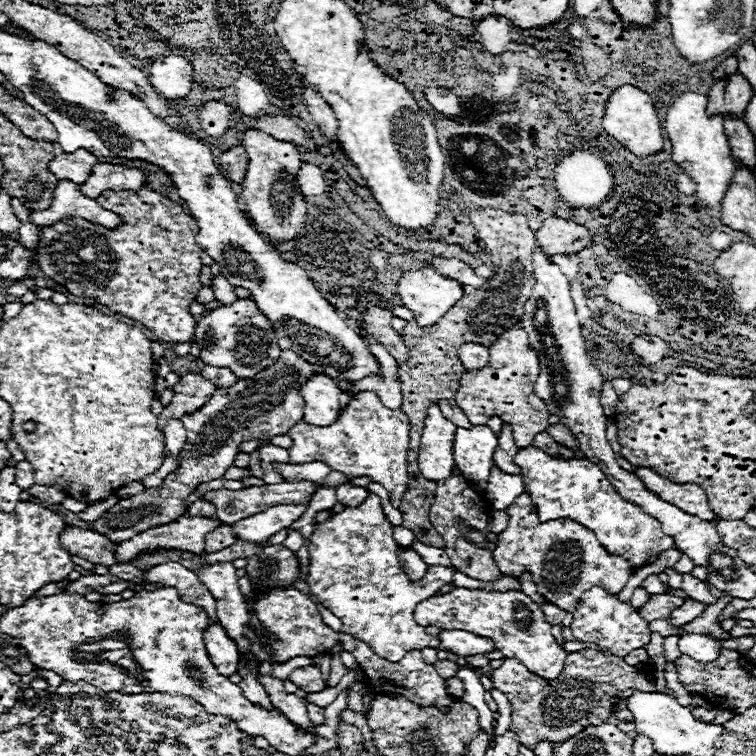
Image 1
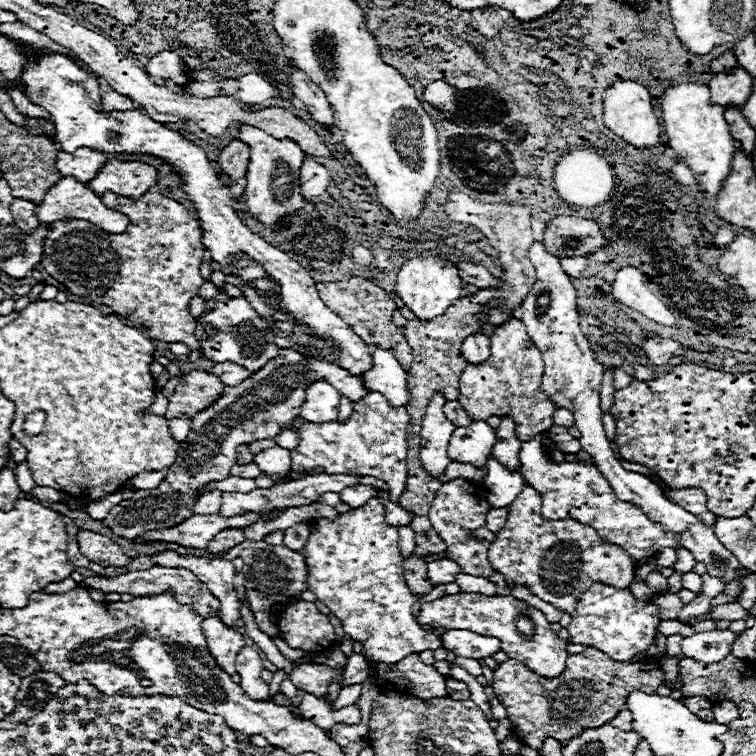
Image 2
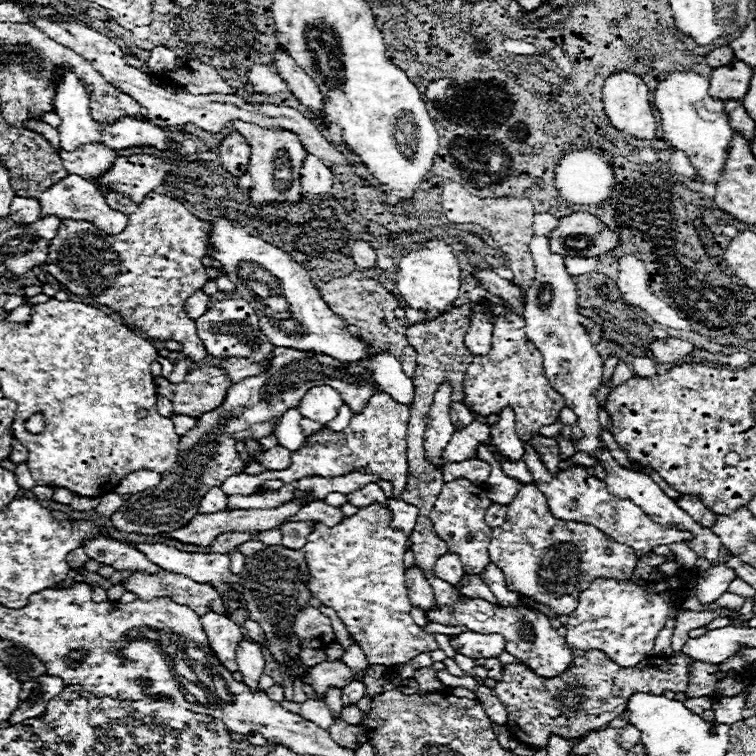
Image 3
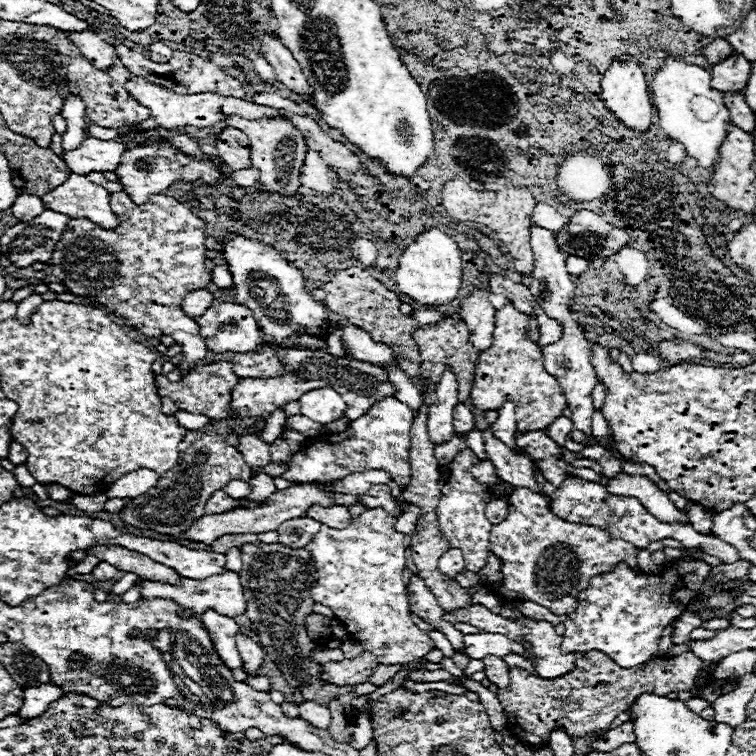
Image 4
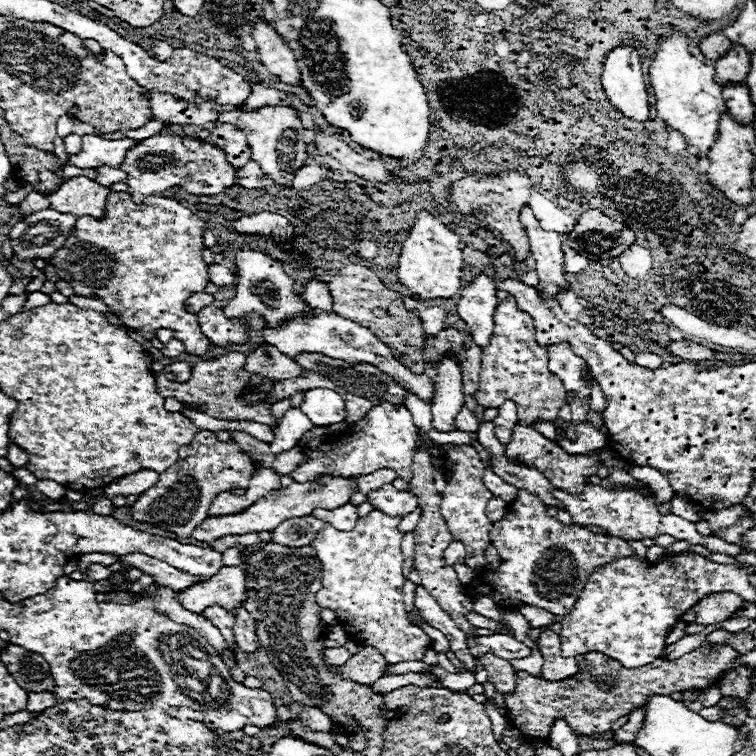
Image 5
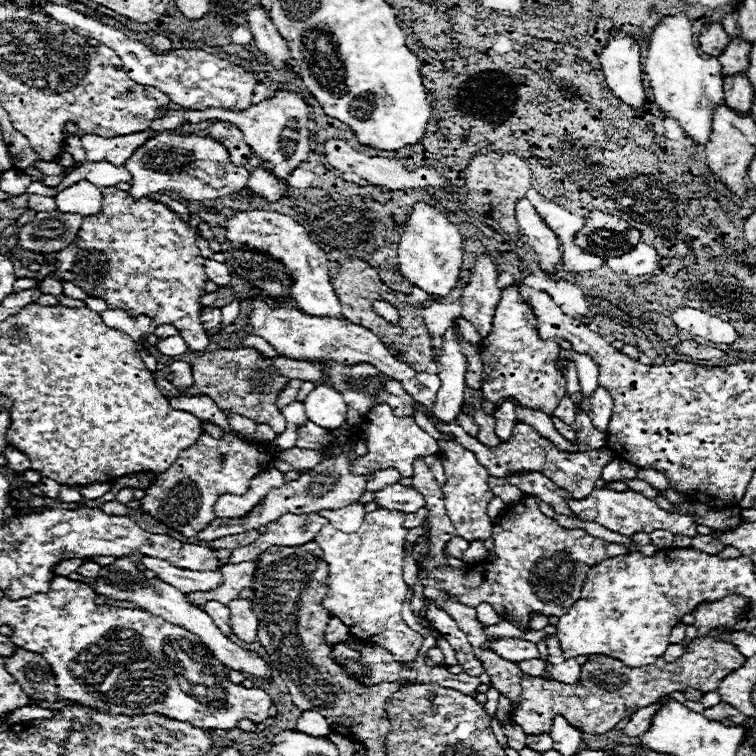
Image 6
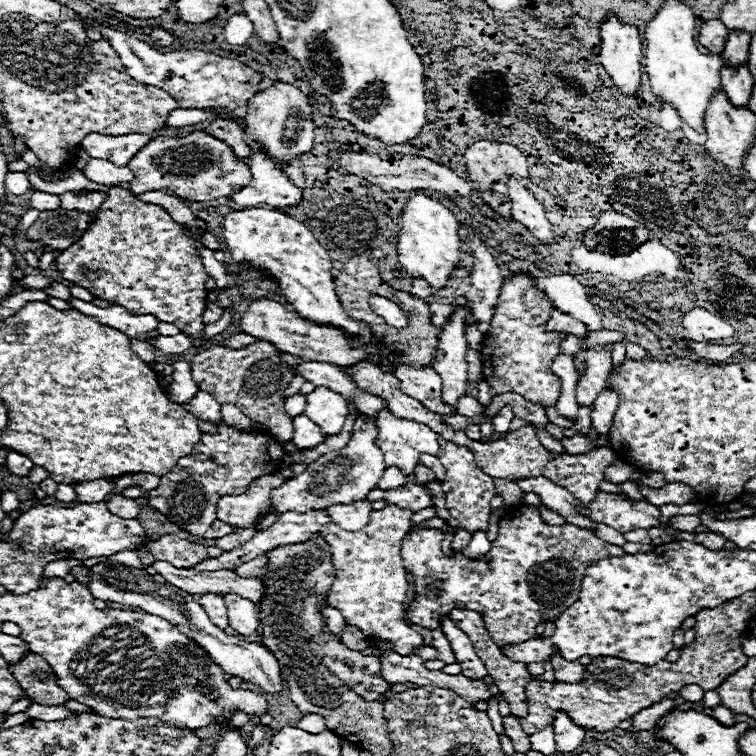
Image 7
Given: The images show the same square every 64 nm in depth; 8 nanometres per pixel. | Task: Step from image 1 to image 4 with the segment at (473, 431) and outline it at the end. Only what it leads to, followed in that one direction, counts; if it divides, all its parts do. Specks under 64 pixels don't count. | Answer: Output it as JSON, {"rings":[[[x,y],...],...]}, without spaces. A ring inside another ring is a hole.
{"rings":[[[454,436],[454,438],[448,440],[446,444],[436,446],[436,448],[434,448],[434,456],[436,456],[436,460],[438,460],[440,466],[448,466],[448,462],[452,462],[452,458],[454,458],[460,450],[464,450],[464,448],[466,448],[466,442],[464,442],[462,438]]]}

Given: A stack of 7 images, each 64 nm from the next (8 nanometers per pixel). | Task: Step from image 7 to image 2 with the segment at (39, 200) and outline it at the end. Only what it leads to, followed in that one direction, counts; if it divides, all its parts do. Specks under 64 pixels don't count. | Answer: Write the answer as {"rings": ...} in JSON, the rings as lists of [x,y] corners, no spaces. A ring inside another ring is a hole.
{"rings":[[[14,198],[10,210],[12,210],[12,216],[14,216],[14,224],[20,228],[20,230],[26,230],[30,232],[32,228],[38,226],[38,218],[36,218],[36,204],[30,202],[30,200],[22,200],[22,198]]]}

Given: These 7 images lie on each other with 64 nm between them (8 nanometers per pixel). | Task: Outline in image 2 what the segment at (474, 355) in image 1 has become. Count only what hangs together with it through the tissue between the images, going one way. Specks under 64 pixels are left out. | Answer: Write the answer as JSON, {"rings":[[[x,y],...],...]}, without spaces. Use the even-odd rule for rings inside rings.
{"rings":[[[476,332],[468,336],[462,344],[462,354],[470,364],[484,362],[490,356],[490,336],[484,332]]]}

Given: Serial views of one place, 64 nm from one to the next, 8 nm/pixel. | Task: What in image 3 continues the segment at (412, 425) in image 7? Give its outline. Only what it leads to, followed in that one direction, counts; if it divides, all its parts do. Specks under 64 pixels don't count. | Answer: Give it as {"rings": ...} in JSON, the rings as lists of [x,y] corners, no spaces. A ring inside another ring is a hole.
{"rings":[[[374,394],[362,414],[352,416],[350,426],[344,432],[330,432],[322,430],[322,436],[306,436],[300,450],[292,452],[292,464],[286,470],[266,470],[261,474],[240,474],[228,478],[220,488],[228,496],[248,496],[252,494],[258,484],[267,480],[276,479],[290,484],[308,476],[324,476],[336,478],[350,472],[376,472],[382,480],[394,484],[394,498],[400,498],[408,484],[408,460],[406,460],[406,434],[408,434],[408,420],[410,408],[392,400],[388,394]]]}

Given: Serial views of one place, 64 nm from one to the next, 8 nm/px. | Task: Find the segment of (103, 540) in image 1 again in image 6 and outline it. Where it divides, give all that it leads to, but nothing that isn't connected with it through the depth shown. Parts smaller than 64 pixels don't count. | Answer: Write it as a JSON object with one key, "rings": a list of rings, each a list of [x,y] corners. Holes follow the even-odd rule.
{"rings":[[[146,556],[142,560],[146,570],[154,570],[156,576],[174,588],[180,588],[180,592],[210,592],[222,584],[222,574],[220,570],[216,572],[192,572],[192,570],[182,570],[166,560]]]}

